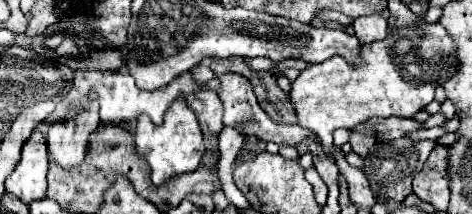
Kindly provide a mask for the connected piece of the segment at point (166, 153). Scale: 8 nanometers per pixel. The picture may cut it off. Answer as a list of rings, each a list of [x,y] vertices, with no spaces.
[[[177,97],[171,103],[171,109],[163,115],[163,125],[157,127],[153,121],[143,115],[137,119],[137,131],[135,131],[135,147],[137,153],[151,165],[151,181],[155,185],[165,183],[167,179],[183,173],[191,173],[199,167],[203,157],[203,131],[199,127],[199,121],[195,113],[189,109],[185,97]]]

